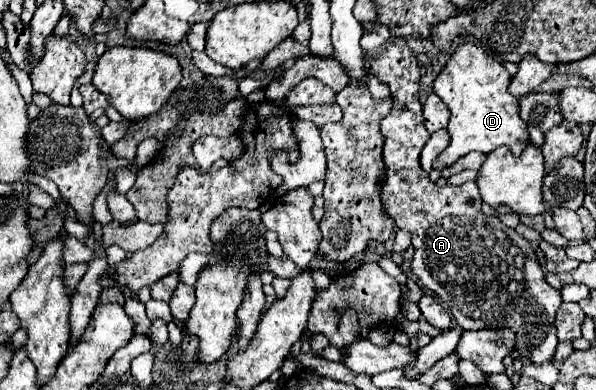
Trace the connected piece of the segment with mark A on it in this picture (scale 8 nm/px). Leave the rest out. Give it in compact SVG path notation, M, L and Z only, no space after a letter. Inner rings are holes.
M395 38L377 56L371 56L369 62L371 72L379 78L381 84L389 86L393 96L393 108L381 120L381 134L385 138L383 162L387 168L387 184L381 190L381 202L387 214L395 220L397 228L405 228L413 234L413 276L417 278L417 282L421 282L423 288L437 294L437 298L445 304L445 308L453 314L453 318L463 330L493 328L493 322L501 322L495 328L513 328L517 336L517 350L521 356L531 358L535 364L551 362L557 346L555 314L561 306L561 294L545 282L545 274L537 262L535 250L525 238L521 238L515 230L507 228L499 218L489 218L481 212L481 200L475 182L465 182L461 186L445 184L439 188L435 182L429 180L429 174L421 168L419 154L431 135L423 126L423 106L419 104L419 66L407 42L403 38Z

